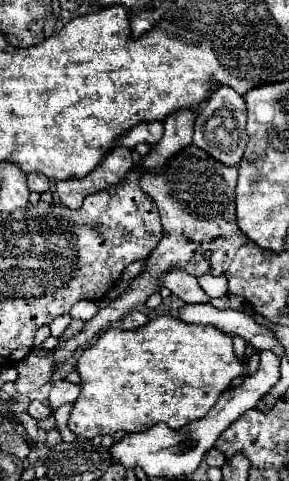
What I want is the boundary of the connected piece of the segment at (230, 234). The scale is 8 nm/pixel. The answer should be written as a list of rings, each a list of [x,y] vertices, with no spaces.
[[[189,145],[183,153],[173,157],[161,175],[145,173],[141,177],[141,187],[145,193],[153,197],[163,221],[163,239],[149,255],[149,269],[135,277],[129,289],[117,297],[107,309],[101,309],[93,319],[85,323],[85,327],[73,335],[71,339],[61,341],[61,345],[53,353],[53,371],[63,365],[77,349],[89,343],[97,333],[101,333],[113,321],[125,317],[131,309],[141,307],[147,297],[159,291],[157,277],[171,267],[181,267],[187,273],[199,277],[205,273],[223,275],[229,267],[229,257],[235,257],[237,249],[245,245],[249,239],[237,229],[235,219],[235,183],[237,183],[237,169],[227,169],[225,165],[217,165],[207,153],[201,153],[195,145]]]

